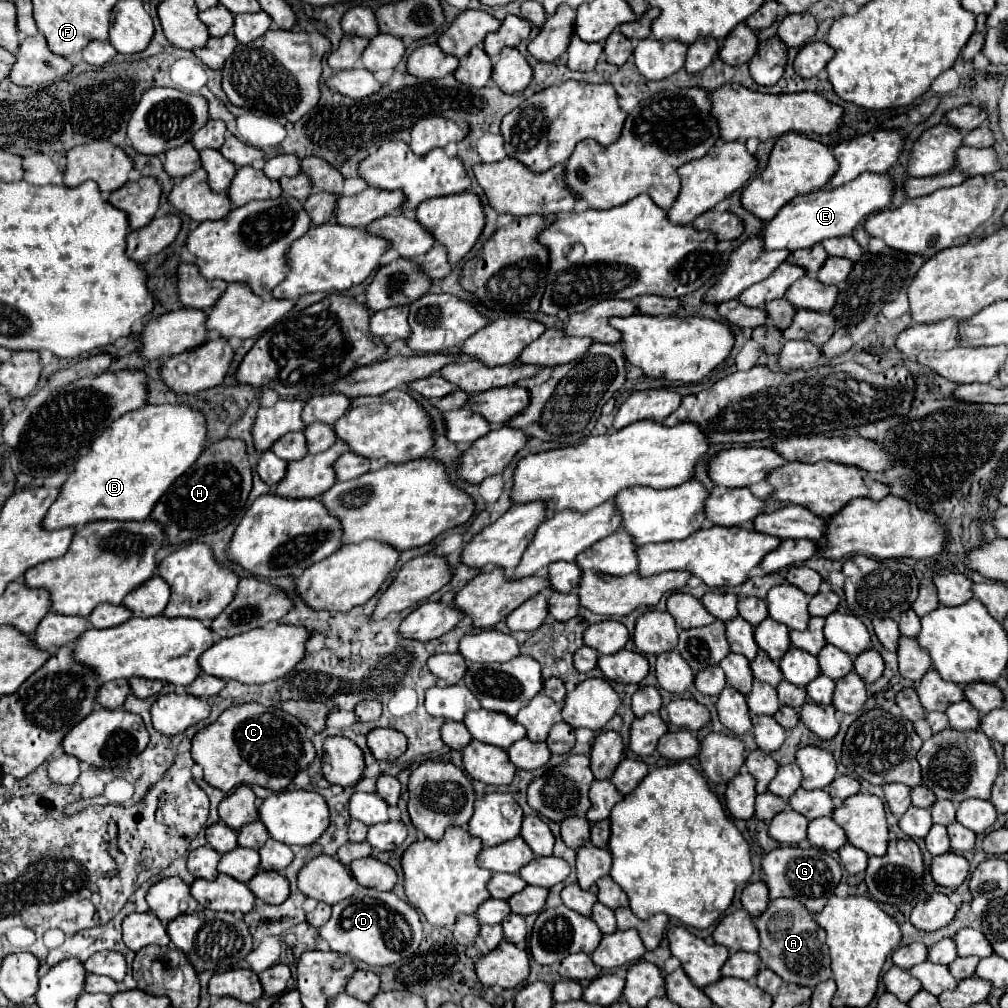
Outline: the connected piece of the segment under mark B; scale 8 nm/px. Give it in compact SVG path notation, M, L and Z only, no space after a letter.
M145 405L137 411L125 413L117 421L113 421L97 441L89 447L87 455L79 457L75 469L69 473L67 481L61 485L55 503L49 507L41 527L47 531L63 529L63 527L79 527L89 521L143 521L149 517L157 499L165 493L165 489L185 473L193 461L201 455L203 441L207 429L205 419L199 411L193 411L187 405Z

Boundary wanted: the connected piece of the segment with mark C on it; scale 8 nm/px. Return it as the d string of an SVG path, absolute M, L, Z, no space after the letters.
M249 703L249 705L237 705L237 707L229 707L225 709L225 713L221 713L221 723L215 721L209 727L201 729L195 733L193 737L193 747L191 747L191 755L195 759L195 763L199 763L205 771L205 781L225 793L229 793L231 789L239 787L239 785L261 785L273 791L283 791L287 789L293 781L293 777L299 771L305 771L311 761L315 759L315 747L307 737L307 729L305 725L293 717L287 715L281 709L273 709L273 707L265 707L259 703Z

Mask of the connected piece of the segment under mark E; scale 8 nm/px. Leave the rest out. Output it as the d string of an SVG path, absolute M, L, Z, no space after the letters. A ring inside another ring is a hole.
M863 173L849 185L841 185L841 189L829 189L829 193L813 191L807 195L799 195L789 201L785 207L777 211L777 215L765 223L761 229L763 249L807 249L813 247L829 237L843 237L851 235L853 229L871 213L881 211L889 205L893 193L893 181L887 173Z

